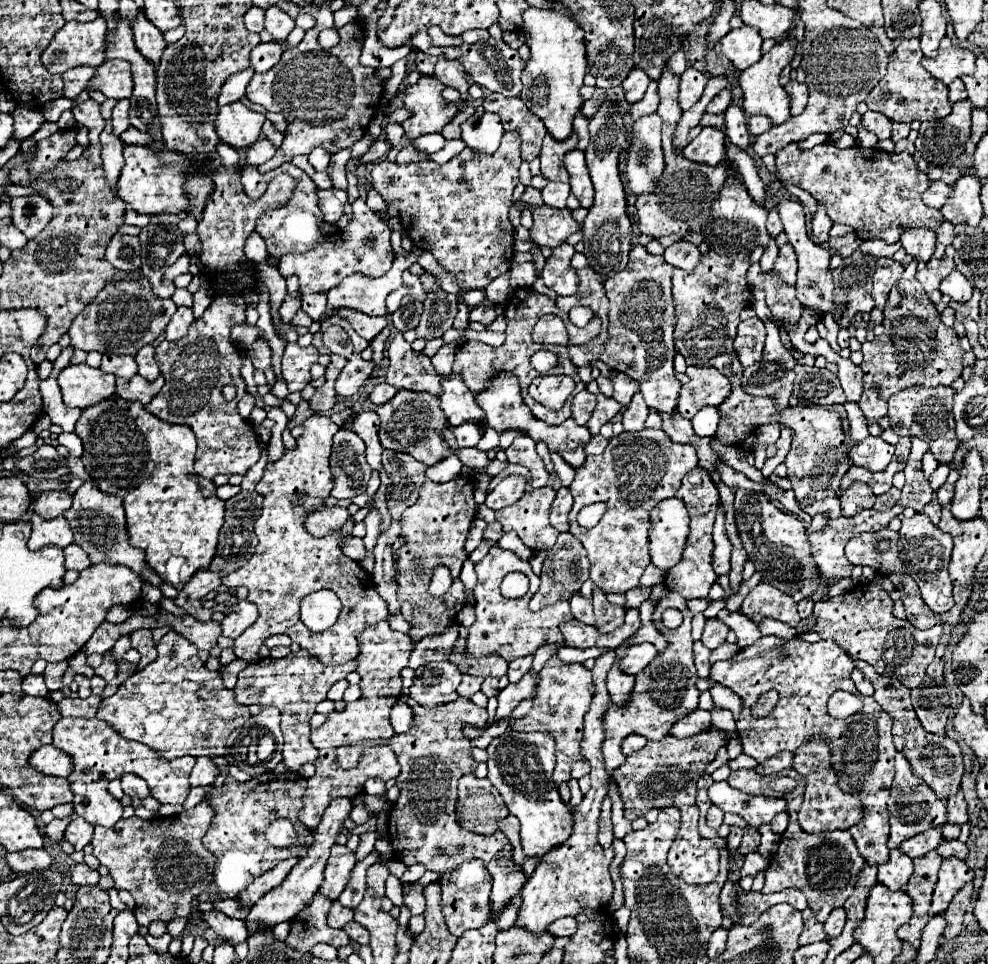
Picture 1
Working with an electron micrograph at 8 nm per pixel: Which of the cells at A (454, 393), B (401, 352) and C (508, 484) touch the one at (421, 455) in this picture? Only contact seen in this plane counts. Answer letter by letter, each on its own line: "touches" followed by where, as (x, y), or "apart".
A: touches (443, 412)
B: touches (419, 391)
C: apart

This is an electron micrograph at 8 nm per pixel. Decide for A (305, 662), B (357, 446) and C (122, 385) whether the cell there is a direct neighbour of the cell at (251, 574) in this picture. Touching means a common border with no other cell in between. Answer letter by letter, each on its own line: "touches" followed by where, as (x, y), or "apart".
A: touches (322, 662)
B: touches (329, 461)
C: apart

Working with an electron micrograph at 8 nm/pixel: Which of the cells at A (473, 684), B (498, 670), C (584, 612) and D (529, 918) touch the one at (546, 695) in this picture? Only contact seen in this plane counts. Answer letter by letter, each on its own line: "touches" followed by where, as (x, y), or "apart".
A: apart
B: apart
C: apart
D: touches (587, 712)

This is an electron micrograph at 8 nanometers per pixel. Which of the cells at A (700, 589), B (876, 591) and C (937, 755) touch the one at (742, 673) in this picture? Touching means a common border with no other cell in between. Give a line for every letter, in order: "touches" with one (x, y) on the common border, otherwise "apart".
A: apart
B: touches (839, 646)
C: touches (891, 720)

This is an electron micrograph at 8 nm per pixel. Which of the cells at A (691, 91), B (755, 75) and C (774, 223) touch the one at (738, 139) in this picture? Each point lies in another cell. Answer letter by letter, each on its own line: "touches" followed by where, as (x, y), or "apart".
A: apart
B: touches (743, 108)
C: apart

